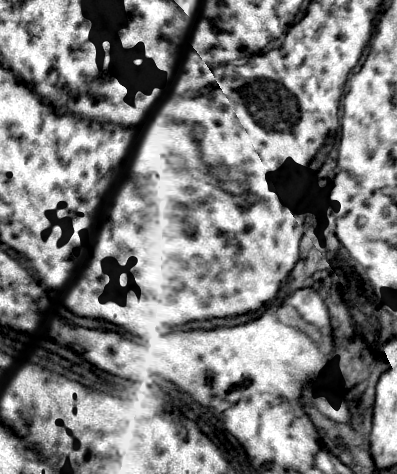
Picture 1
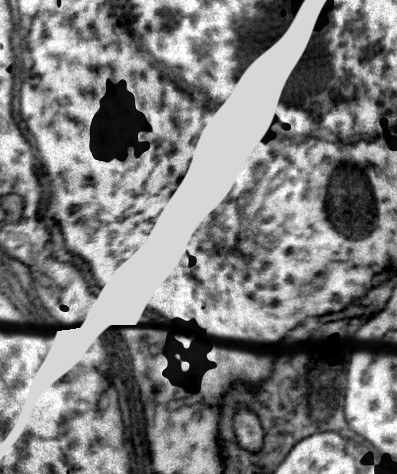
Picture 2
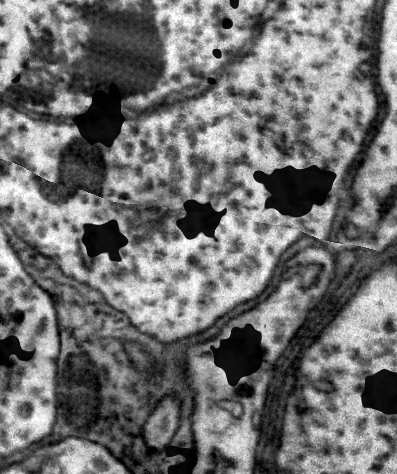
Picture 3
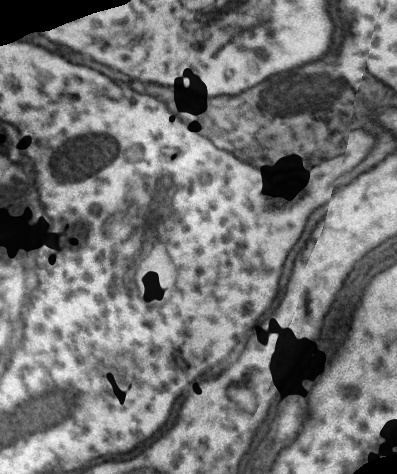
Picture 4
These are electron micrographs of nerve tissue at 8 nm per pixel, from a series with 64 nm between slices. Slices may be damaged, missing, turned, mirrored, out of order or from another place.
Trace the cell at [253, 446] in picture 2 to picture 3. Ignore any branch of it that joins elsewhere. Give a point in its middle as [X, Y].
[157, 432]

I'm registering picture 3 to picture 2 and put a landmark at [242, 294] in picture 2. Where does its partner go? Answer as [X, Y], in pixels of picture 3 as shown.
[144, 266]

